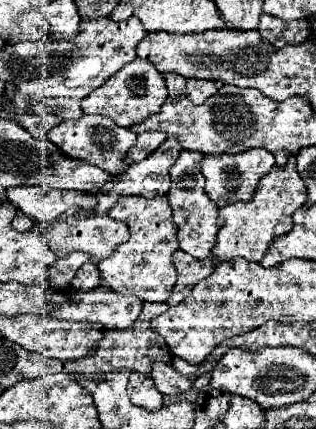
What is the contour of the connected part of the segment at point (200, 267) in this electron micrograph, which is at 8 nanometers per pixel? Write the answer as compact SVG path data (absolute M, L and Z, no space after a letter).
M177 249L173 253L173 261L175 261L175 267L177 267L177 273L179 273L179 279L177 279L177 285L171 293L171 299L167 301L169 305L177 305L179 301L187 299L191 289L205 277L209 277L215 269L215 261L213 259L207 259L207 261L199 261L187 253L183 253L181 249Z

